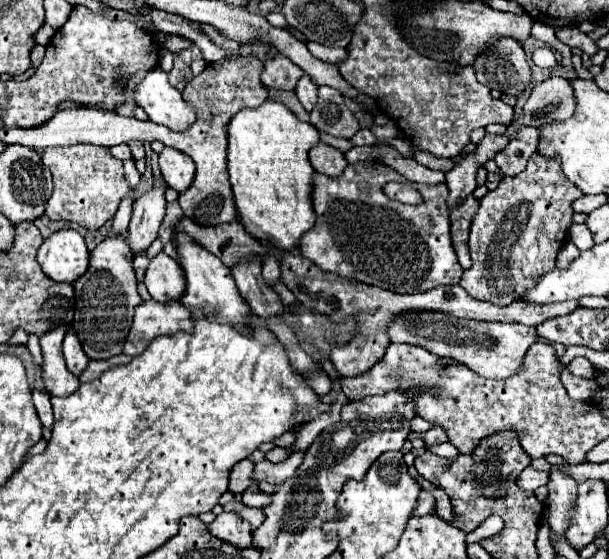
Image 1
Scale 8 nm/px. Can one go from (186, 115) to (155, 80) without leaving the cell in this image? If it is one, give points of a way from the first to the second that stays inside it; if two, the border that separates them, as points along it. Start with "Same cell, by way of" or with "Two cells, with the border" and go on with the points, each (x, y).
Same cell, by way of (160, 102)

